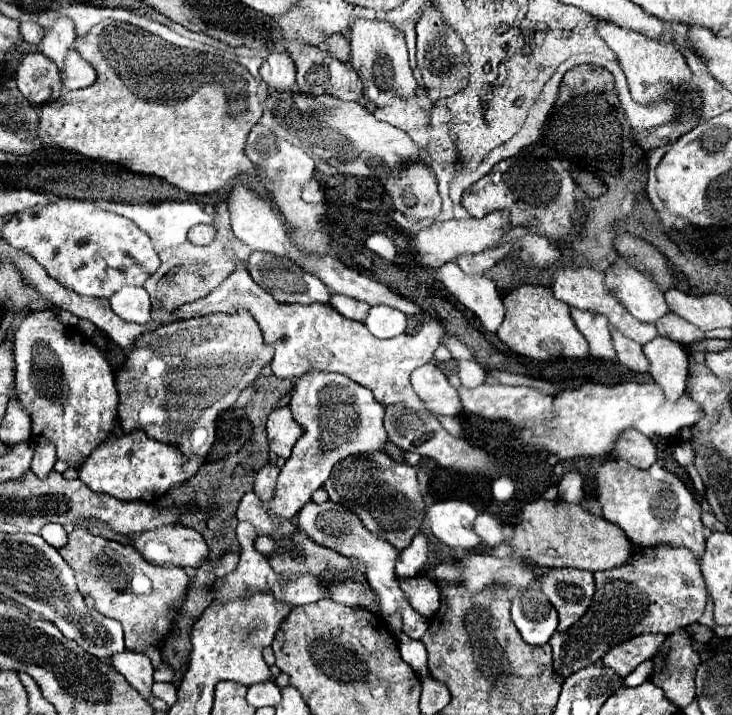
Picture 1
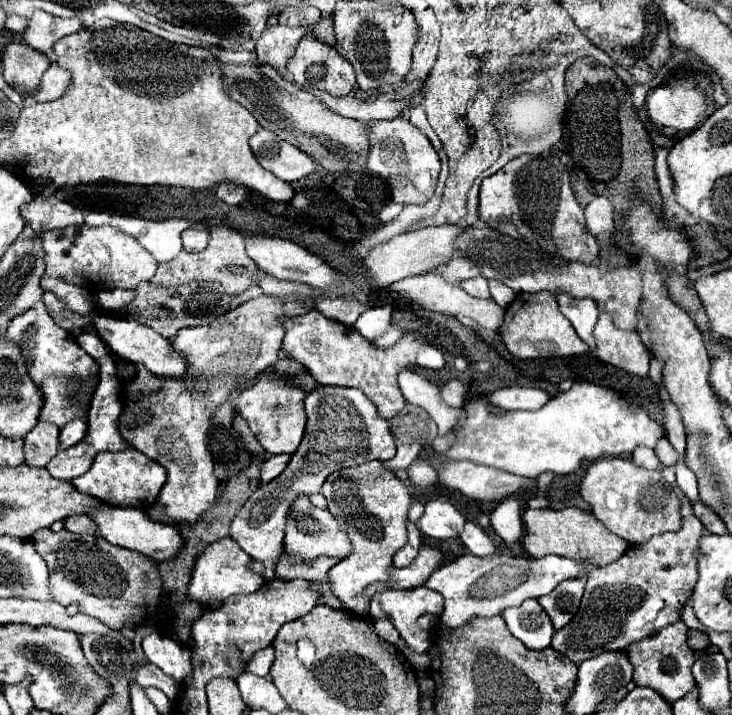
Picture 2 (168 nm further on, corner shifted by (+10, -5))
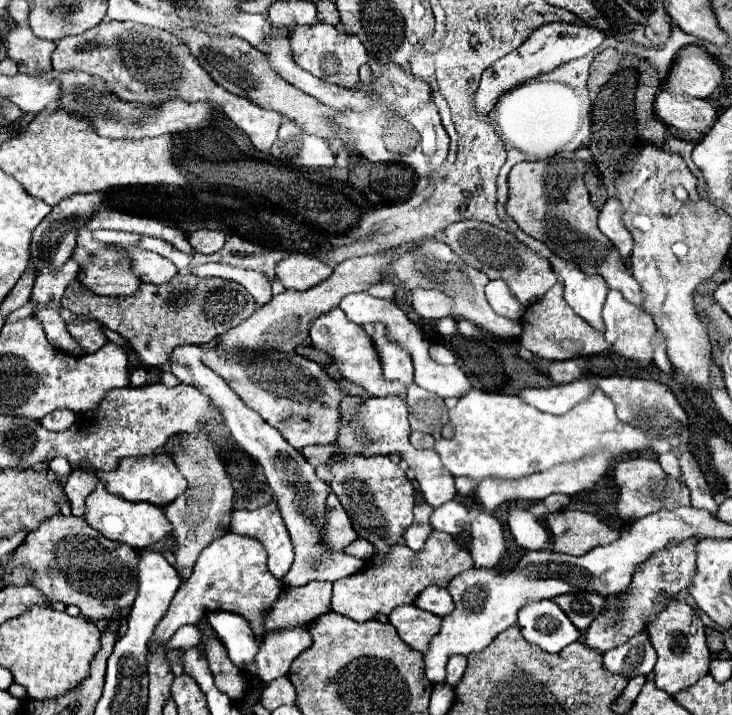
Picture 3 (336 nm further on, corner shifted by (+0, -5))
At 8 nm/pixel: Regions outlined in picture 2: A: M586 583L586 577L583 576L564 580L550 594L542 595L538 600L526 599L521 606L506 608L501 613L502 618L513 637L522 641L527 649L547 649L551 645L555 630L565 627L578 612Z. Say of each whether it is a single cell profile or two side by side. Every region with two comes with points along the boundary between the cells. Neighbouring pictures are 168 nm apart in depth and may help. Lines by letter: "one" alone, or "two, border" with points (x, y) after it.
A: two, border (538, 600), (537, 602), (551, 620), (551, 625), (555, 629)

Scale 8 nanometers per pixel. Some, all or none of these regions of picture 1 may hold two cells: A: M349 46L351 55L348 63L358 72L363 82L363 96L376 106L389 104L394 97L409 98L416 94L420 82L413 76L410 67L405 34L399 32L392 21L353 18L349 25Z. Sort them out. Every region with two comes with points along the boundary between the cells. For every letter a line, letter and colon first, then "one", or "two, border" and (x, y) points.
A: one

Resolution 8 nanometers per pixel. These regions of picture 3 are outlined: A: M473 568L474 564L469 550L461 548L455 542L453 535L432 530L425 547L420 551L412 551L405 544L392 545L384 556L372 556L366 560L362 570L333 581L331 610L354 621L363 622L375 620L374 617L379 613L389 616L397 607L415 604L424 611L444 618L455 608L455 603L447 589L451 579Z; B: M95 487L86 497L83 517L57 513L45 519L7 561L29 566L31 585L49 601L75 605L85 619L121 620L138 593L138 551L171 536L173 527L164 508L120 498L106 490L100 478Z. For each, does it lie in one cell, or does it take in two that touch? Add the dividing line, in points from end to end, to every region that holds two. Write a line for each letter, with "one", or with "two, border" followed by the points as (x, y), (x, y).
A: two, border (446, 588), (436, 585), (427, 586), (419, 593), (414, 601), (415, 603)
B: two, border (82, 518), (109, 539), (124, 542), (137, 551)

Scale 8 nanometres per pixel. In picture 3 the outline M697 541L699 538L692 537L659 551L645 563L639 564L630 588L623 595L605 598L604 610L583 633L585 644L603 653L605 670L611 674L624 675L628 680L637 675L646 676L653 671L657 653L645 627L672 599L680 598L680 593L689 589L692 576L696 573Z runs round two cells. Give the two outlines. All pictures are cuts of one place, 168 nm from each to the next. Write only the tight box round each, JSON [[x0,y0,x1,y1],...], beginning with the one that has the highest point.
[[583,538,699,653],[602,630,657,680]]

